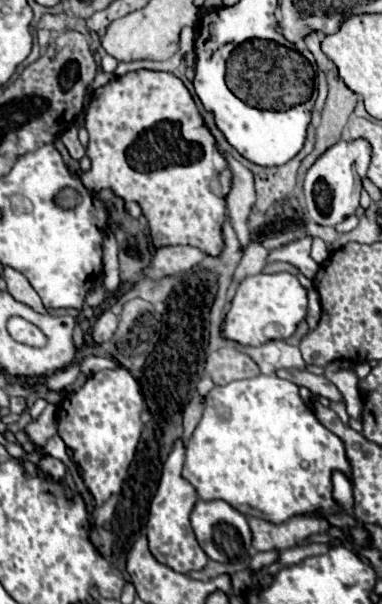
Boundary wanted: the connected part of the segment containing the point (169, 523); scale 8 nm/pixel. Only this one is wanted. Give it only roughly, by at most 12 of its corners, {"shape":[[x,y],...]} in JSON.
{"shape":[[177,440],[151,500],[147,538],[159,562],[187,574],[209,558],[189,514],[197,492],[181,476]]}

